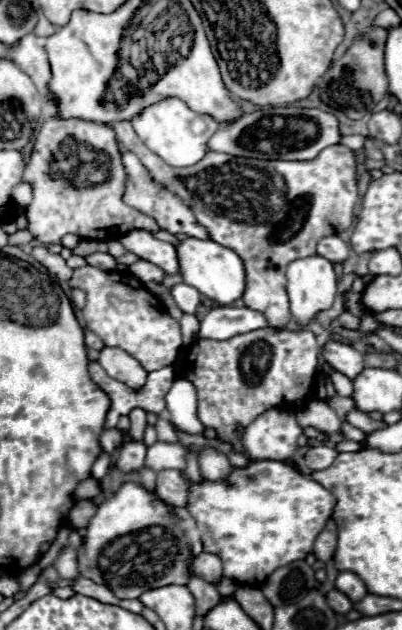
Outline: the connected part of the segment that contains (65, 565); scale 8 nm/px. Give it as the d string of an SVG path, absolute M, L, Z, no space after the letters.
M73 547L63 549L63 553L55 561L55 569L61 579L77 579L79 577L79 567L77 567L77 551Z

